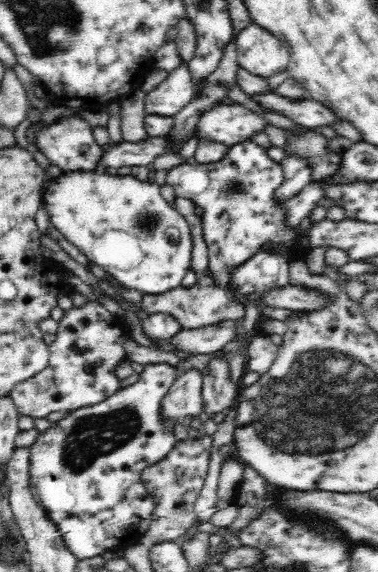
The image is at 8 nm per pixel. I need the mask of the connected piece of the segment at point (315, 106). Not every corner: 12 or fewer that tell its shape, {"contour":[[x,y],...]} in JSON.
{"contour":[[275,91],[252,96],[267,112],[306,128],[339,120],[313,98],[290,100]]}

